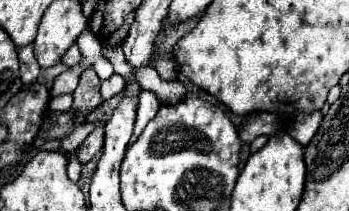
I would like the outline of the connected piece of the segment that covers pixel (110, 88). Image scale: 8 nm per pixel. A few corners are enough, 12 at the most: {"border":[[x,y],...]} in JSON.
{"border":[[124,77],[102,81],[102,99],[118,95],[126,87]]}

